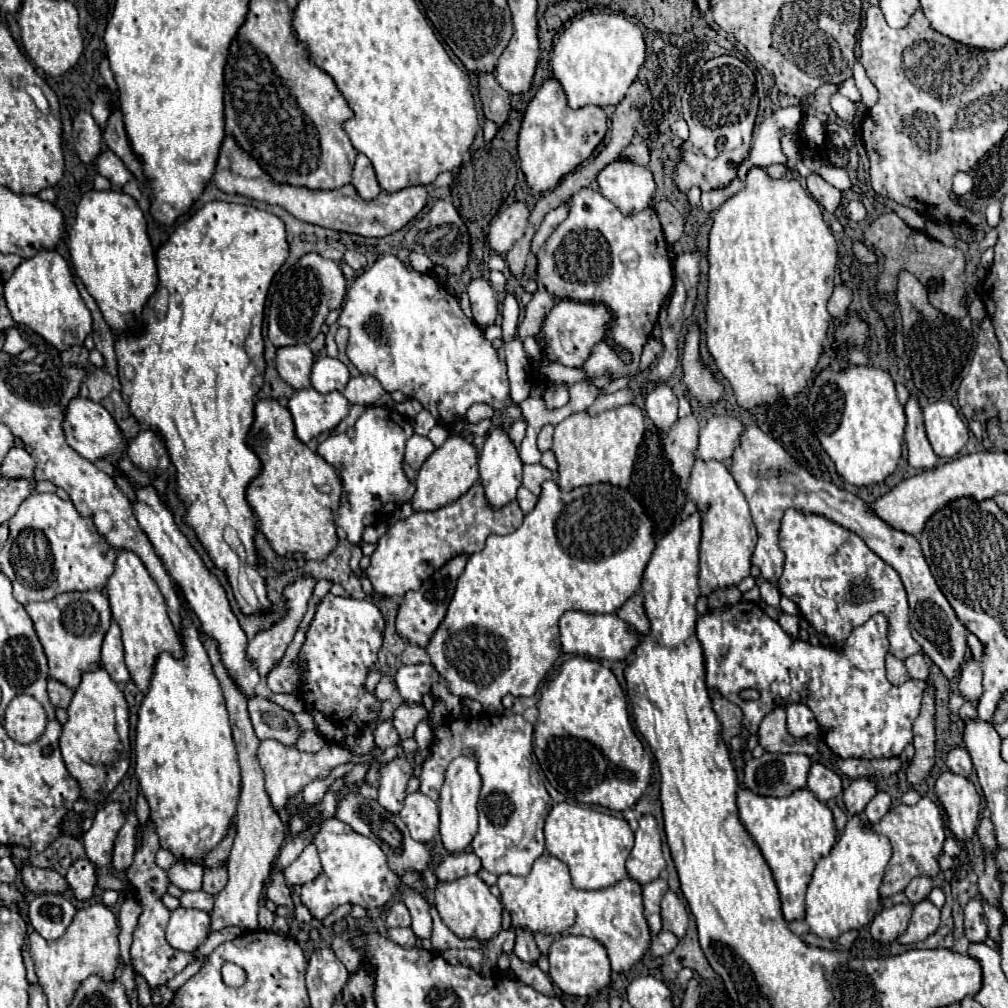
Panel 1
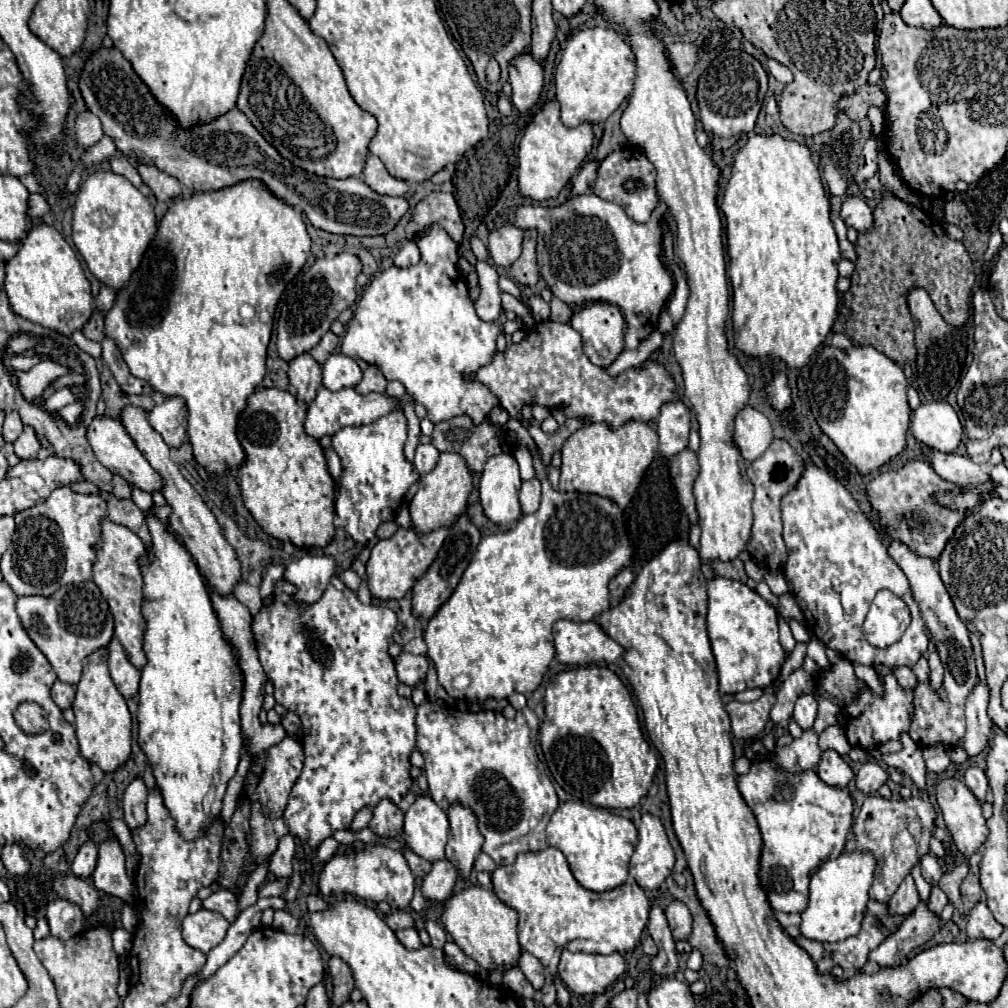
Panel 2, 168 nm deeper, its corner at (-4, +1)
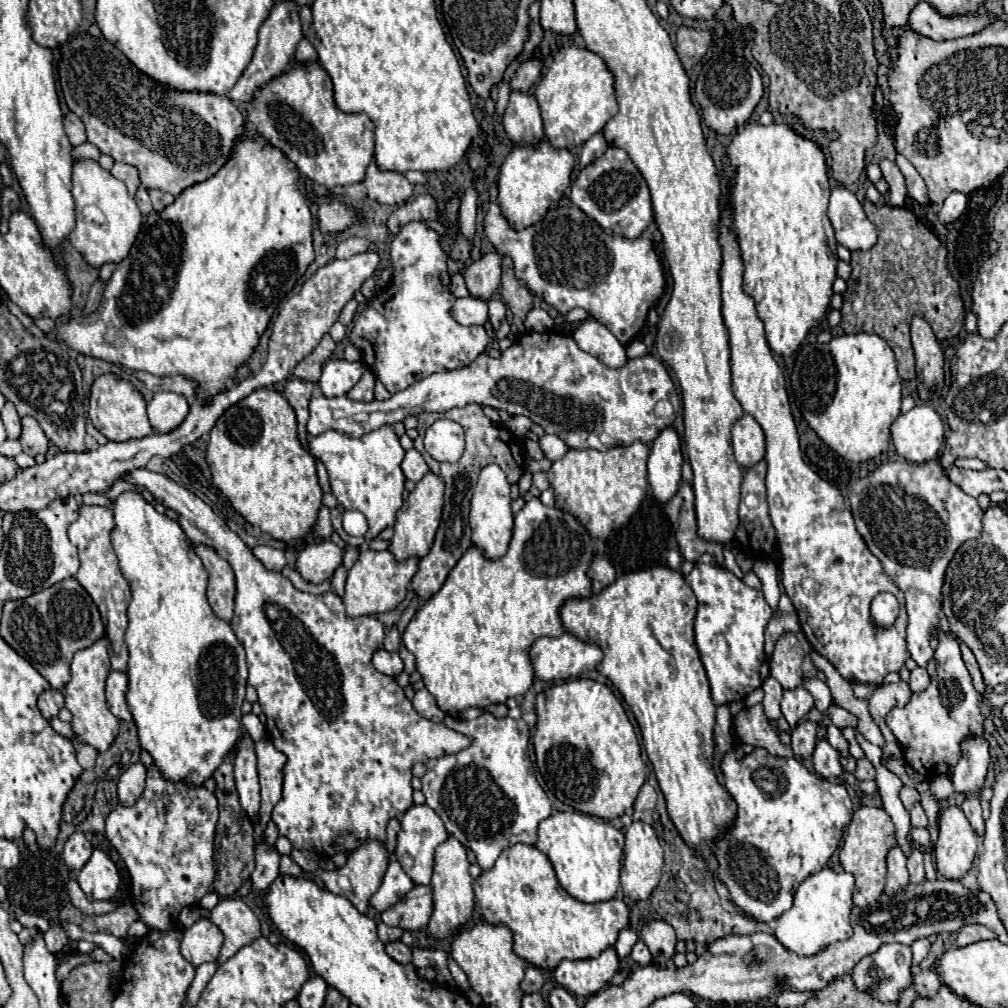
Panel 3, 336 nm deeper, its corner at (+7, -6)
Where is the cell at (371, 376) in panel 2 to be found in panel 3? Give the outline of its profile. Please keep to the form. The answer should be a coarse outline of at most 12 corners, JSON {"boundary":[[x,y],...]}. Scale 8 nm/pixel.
{"boundary":[[365,369],[359,383],[347,393],[353,401],[373,401],[375,377]]}

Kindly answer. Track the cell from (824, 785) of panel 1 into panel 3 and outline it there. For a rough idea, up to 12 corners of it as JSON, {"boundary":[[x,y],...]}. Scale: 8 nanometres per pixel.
{"boundary":[[827,743],[813,753],[815,773],[835,781],[843,773],[839,753]]}

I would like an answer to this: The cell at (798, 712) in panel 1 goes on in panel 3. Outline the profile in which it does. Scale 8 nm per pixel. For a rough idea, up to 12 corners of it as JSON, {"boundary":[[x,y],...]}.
{"boundary":[[803,687],[783,693],[781,711],[791,729],[809,713],[813,695]]}

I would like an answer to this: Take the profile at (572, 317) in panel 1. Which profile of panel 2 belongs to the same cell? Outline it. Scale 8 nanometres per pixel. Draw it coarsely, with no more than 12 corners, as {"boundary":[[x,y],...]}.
{"boundary":[[592,302],[570,324],[584,354],[610,366],[624,350],[624,318]]}

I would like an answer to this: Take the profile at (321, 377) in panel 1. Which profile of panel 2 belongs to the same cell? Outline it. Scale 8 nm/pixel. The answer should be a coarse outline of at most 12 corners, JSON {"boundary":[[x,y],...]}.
{"boundary":[[336,352],[322,366],[328,390],[356,386],[362,370]]}

